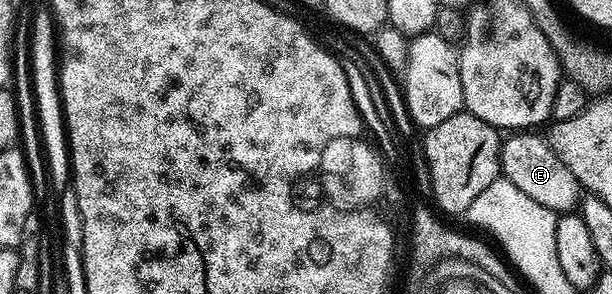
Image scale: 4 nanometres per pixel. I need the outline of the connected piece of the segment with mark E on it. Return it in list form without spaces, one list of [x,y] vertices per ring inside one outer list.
[[[519,130],[502,141],[499,149],[499,166],[502,175],[517,190],[522,190],[533,202],[541,202],[549,210],[556,214],[566,214],[576,211],[581,199],[581,189],[577,178],[573,178],[573,170],[557,158],[557,154],[551,149],[550,139],[546,135],[538,136],[535,130]]]

